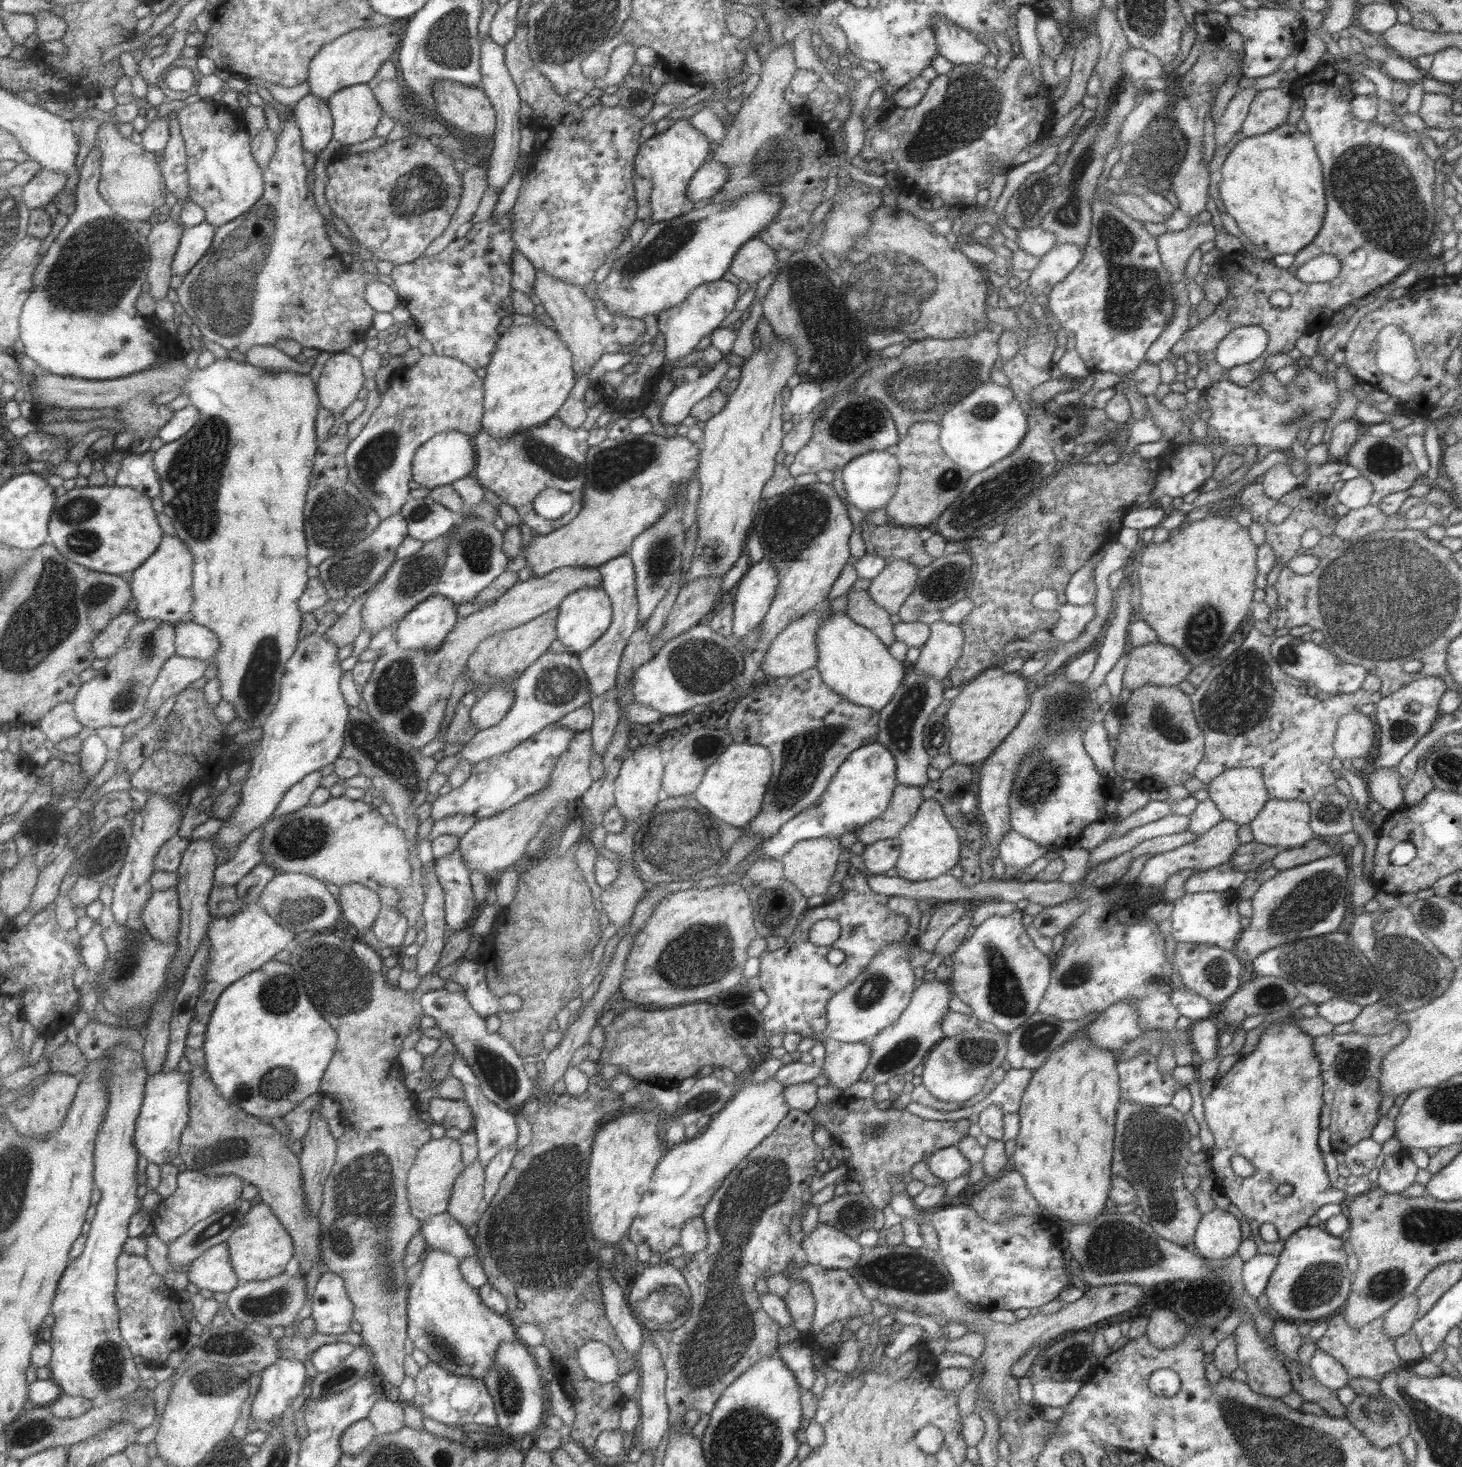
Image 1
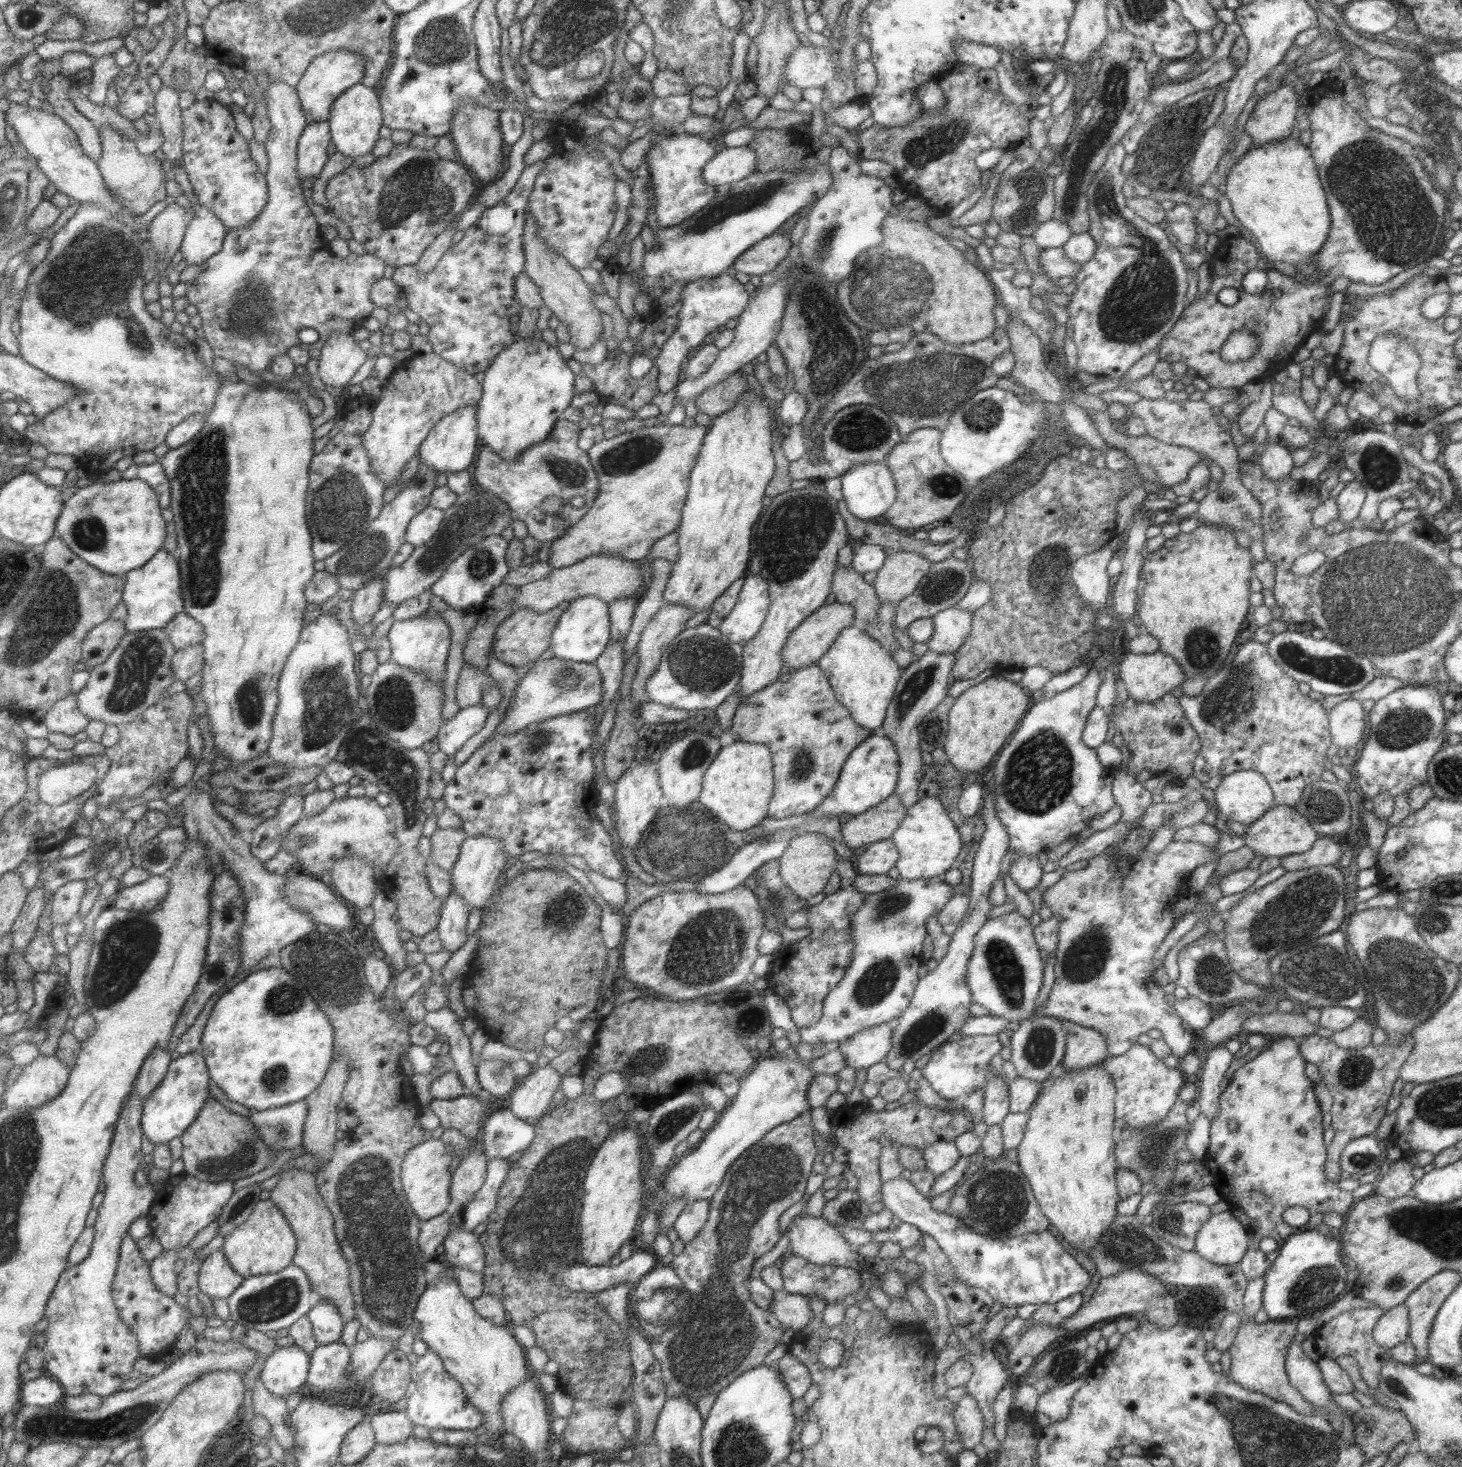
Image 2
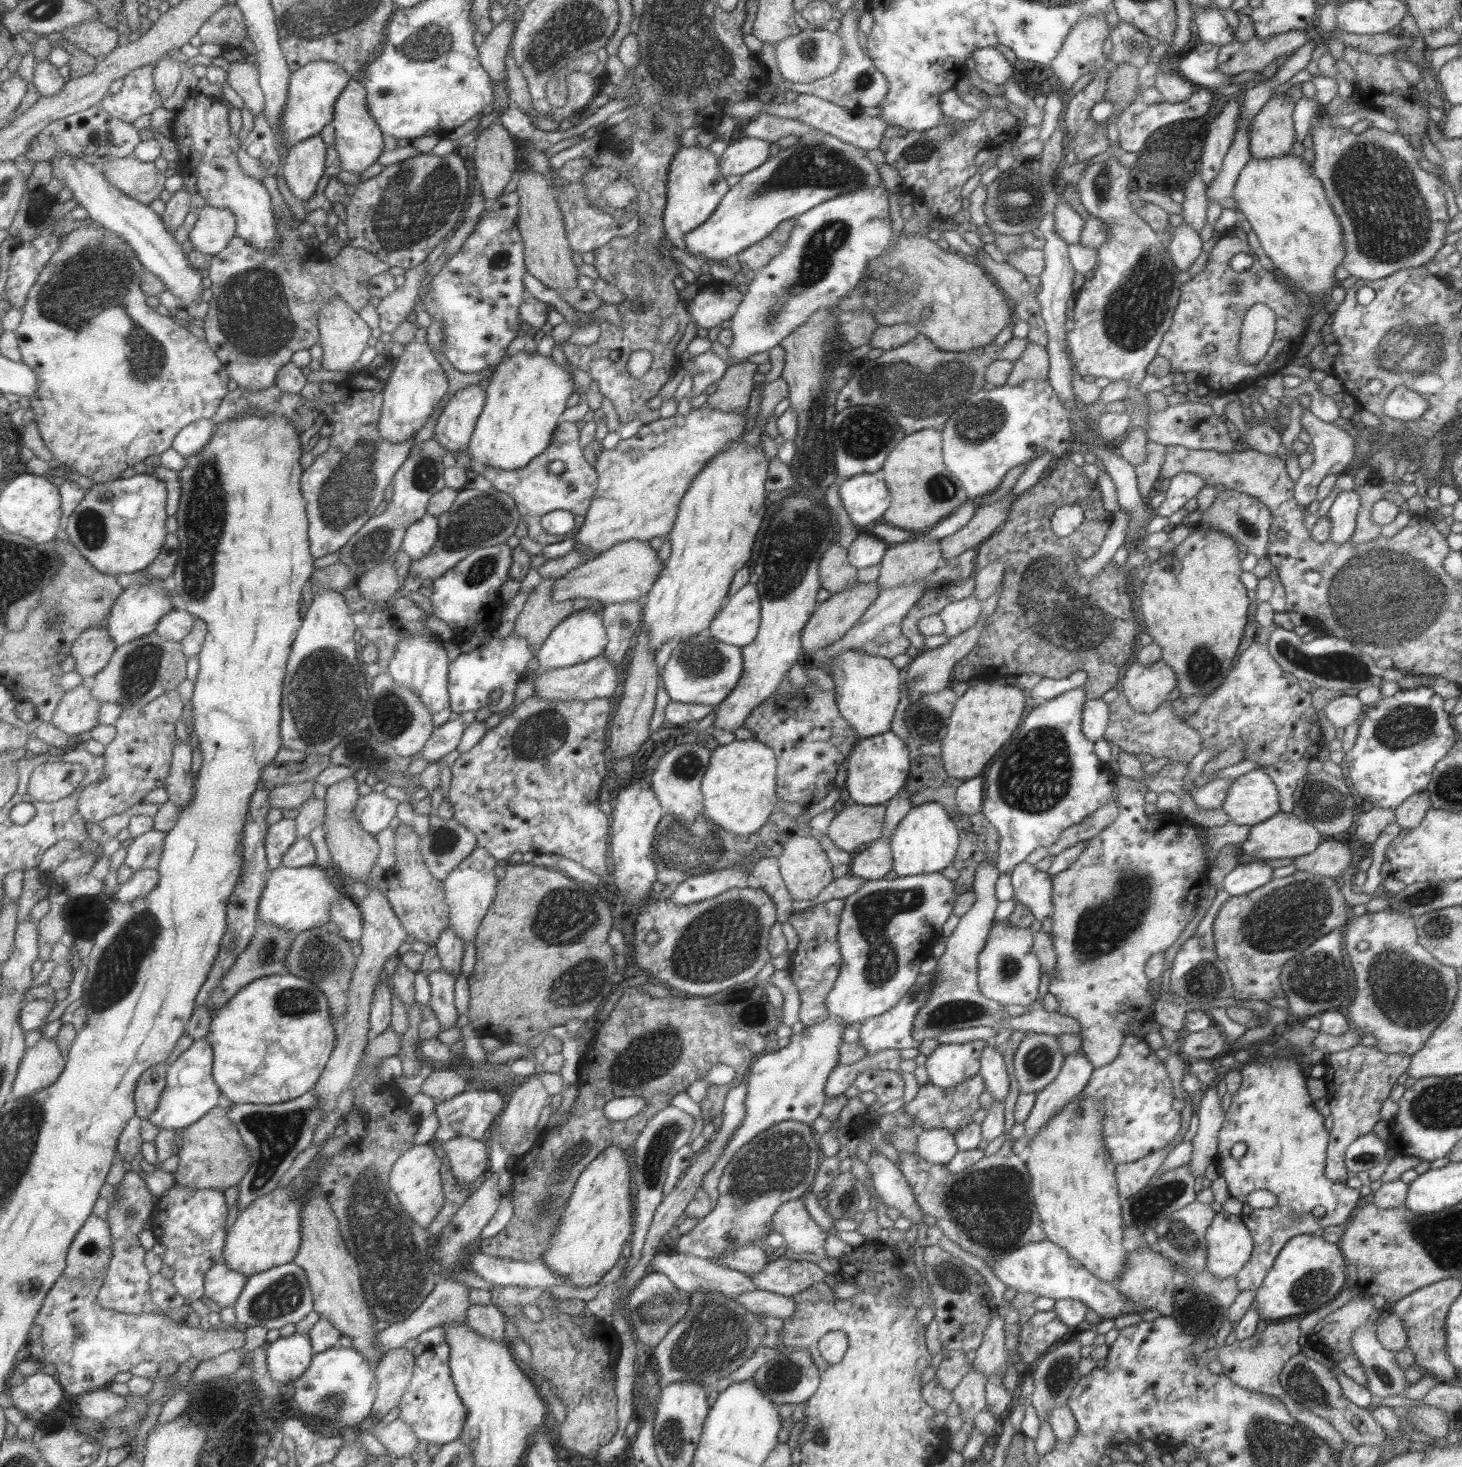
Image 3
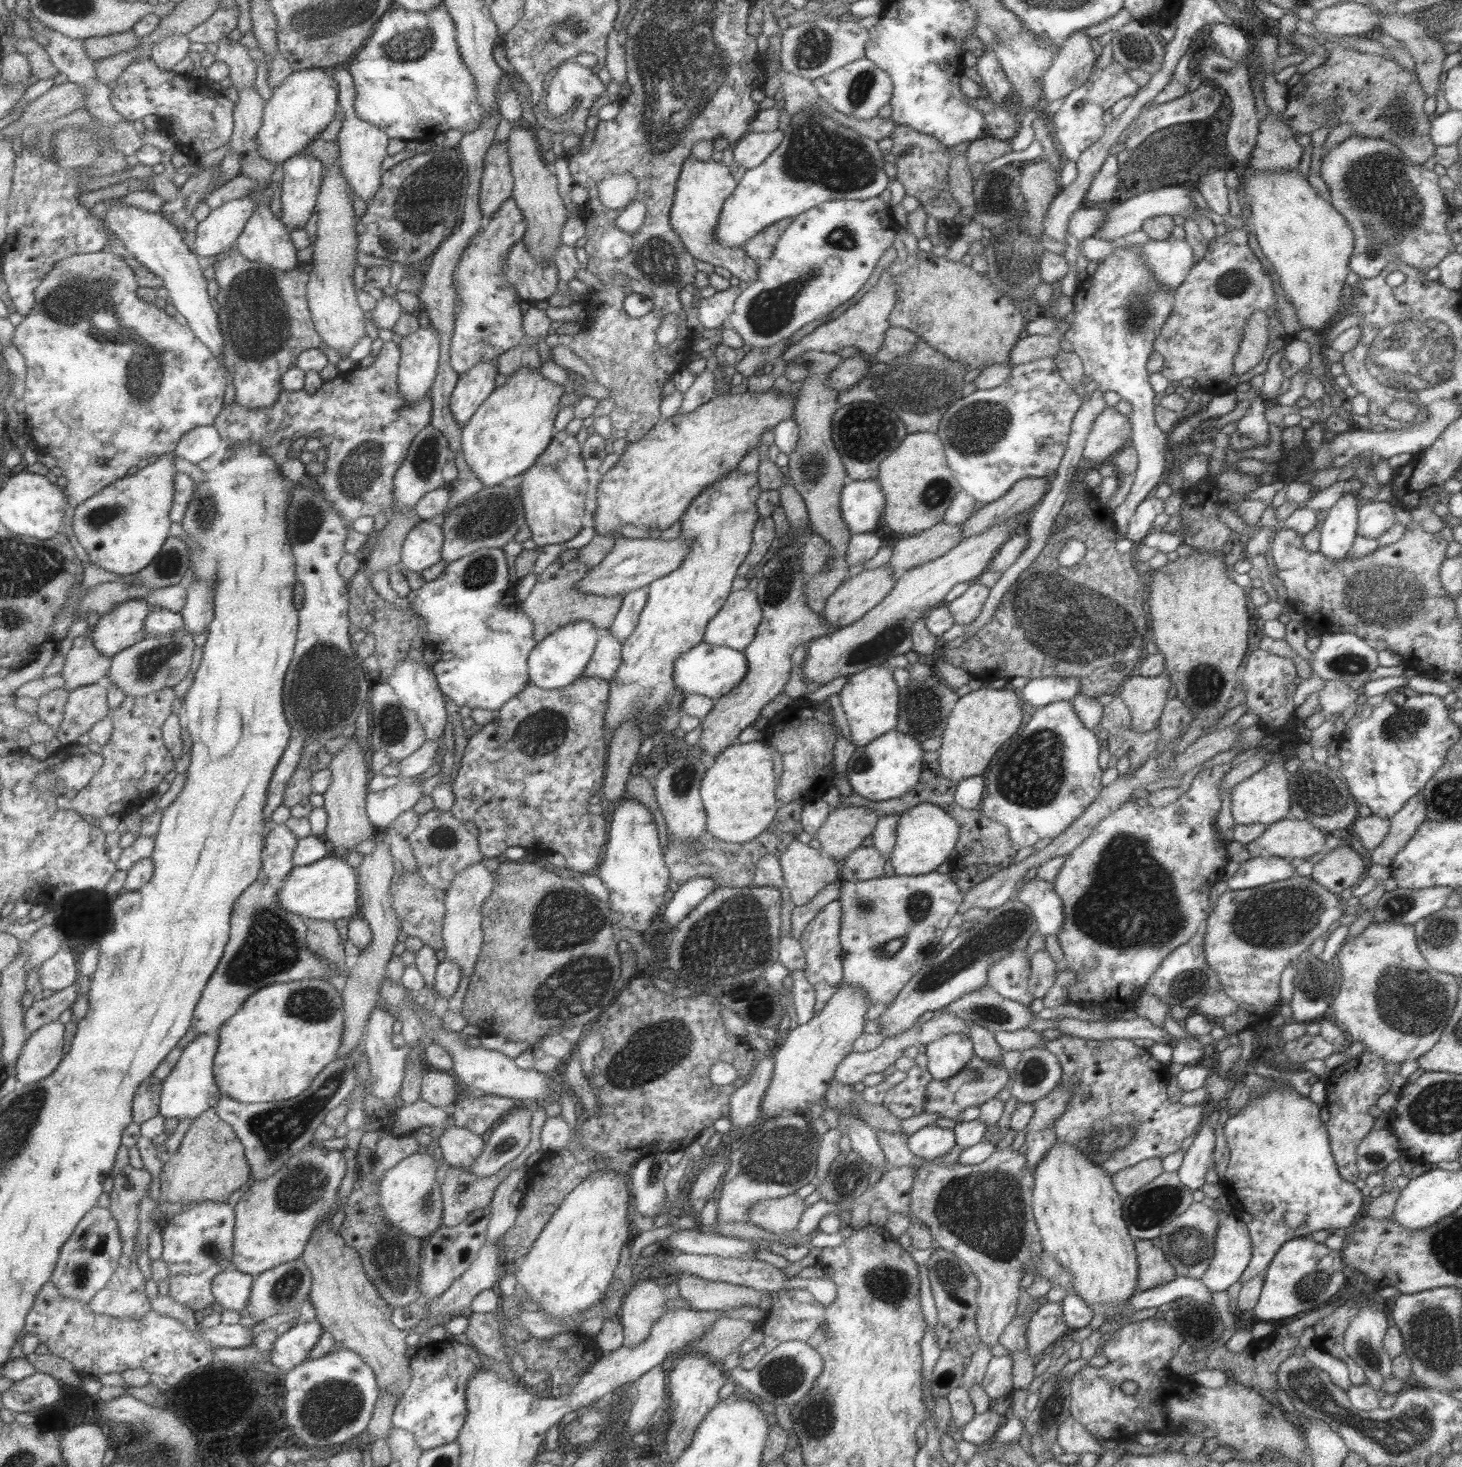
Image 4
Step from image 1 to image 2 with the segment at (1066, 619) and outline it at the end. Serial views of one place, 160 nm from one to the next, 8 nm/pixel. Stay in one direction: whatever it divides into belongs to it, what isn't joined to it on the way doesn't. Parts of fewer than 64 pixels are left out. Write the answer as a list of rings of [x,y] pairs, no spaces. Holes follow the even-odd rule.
[[[1105,544],[1097,551],[1077,559],[1070,567],[1068,576],[1079,598],[1092,610],[1106,609],[1110,577],[1106,567],[1113,556],[1109,544]]]

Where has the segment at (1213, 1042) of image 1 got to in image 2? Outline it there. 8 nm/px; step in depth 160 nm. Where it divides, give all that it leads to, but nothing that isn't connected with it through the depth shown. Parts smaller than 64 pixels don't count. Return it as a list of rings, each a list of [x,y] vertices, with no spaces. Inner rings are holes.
[[[1224,1044],[1205,1050],[1205,1061],[1197,1081],[1199,1091],[1196,1100],[1200,1106],[1200,1113],[1203,1113],[1209,1122],[1218,1109],[1221,1093],[1219,1083],[1232,1060],[1233,1054],[1226,1050]]]

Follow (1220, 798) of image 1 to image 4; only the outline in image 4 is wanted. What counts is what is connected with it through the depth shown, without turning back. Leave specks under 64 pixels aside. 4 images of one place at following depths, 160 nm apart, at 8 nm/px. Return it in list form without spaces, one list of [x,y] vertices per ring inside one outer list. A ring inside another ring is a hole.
[[[1281,752],[1273,754],[1272,759],[1265,763],[1251,776],[1238,782],[1231,790],[1230,813],[1237,824],[1271,824],[1289,817],[1290,803],[1288,791],[1288,773],[1283,765],[1286,763]]]

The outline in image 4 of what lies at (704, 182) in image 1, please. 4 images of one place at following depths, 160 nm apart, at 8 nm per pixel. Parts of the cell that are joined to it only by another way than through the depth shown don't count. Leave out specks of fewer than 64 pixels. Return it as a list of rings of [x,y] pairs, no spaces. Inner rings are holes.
[[[781,130],[748,132],[732,144],[732,159],[737,166],[751,169],[761,164],[777,148],[784,136]]]

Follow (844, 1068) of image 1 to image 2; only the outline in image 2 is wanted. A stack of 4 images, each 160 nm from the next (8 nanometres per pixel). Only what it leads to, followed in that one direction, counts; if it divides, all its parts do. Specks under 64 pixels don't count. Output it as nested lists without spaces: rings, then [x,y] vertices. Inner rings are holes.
[[[893,1023],[871,1027],[848,1037],[839,1044],[847,1067],[858,1071],[878,1063],[891,1050]]]

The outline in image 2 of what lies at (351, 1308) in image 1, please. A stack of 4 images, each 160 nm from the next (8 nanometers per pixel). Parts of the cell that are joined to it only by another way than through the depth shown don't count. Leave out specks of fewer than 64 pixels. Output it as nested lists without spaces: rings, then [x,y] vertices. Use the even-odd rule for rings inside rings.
[[[317,1299],[308,1314],[314,1326],[314,1335],[319,1345],[328,1345],[341,1340],[345,1322],[341,1309],[334,1302]]]

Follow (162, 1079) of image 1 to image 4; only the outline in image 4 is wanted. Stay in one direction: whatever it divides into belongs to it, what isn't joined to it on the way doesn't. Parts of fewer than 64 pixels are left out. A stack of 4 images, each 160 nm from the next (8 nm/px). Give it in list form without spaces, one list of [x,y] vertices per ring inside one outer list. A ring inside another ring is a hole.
[[[218,1033],[200,1034],[184,1048],[179,1063],[163,1082],[160,1114],[165,1118],[196,1119],[206,1110],[219,1104],[223,1092],[214,1074],[214,1062],[220,1044],[221,1038]]]

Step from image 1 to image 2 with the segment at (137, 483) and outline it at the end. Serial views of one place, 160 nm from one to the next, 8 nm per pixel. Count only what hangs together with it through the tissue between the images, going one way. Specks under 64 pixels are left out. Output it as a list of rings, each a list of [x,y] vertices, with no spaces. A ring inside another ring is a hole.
[[[158,460],[151,464],[132,463],[121,472],[121,478],[125,480],[140,478],[148,482],[153,490],[156,490],[160,495],[160,505],[163,508],[170,508],[172,505],[172,486],[168,474],[165,472],[165,467]]]

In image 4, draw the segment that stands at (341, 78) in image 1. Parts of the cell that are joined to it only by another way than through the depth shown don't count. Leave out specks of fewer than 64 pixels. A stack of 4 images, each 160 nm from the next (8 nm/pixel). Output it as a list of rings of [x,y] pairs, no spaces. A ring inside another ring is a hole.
[[[313,68],[294,72],[267,101],[264,124],[258,132],[257,140],[265,158],[276,165],[283,164],[319,138],[323,130],[335,120],[340,105],[340,87],[333,73],[325,68]]]

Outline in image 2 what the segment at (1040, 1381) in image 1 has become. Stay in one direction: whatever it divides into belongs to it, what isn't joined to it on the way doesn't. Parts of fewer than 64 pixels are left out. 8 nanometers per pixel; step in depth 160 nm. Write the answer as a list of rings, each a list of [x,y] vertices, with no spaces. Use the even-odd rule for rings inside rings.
[[[1081,1374],[1075,1381],[1048,1388],[1044,1393],[1038,1395],[1035,1413],[1046,1414],[1052,1422],[1063,1420],[1069,1414],[1073,1395],[1085,1379],[1085,1374]]]

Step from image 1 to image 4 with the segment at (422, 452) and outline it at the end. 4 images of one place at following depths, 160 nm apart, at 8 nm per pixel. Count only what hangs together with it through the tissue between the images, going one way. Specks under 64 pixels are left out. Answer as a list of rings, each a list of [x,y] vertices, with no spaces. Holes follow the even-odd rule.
[[[495,360],[480,362],[458,375],[450,394],[449,410],[459,426],[468,424],[472,414],[495,389]]]

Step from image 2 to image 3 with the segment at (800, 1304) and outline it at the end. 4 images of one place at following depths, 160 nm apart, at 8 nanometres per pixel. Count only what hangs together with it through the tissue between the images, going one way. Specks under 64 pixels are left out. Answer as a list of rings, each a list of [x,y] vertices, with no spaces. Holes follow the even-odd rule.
[[[756,1289],[751,1293],[738,1294],[734,1299],[737,1305],[744,1306],[749,1312],[773,1316],[779,1320],[789,1318],[796,1307],[790,1296],[782,1296],[765,1290]]]

